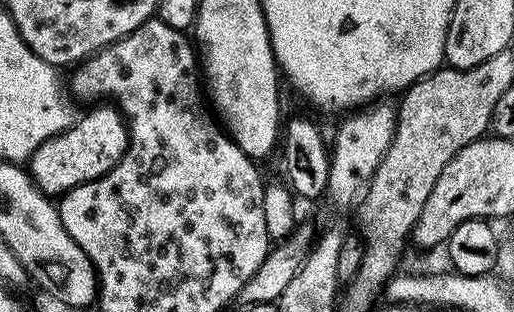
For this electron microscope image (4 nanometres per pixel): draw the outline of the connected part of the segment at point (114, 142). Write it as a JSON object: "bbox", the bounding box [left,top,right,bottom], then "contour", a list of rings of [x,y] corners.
{"bbox":[28,104,130,194],"contour":[[[98,104],[90,109],[94,108],[83,118],[81,115],[63,134],[57,134],[55,138],[49,138],[47,142],[40,144],[40,148],[36,148],[36,152],[28,159],[30,179],[43,194],[67,194],[80,184],[103,178],[112,167],[120,164],[130,143],[126,119],[122,117],[122,111],[117,105]]]}

